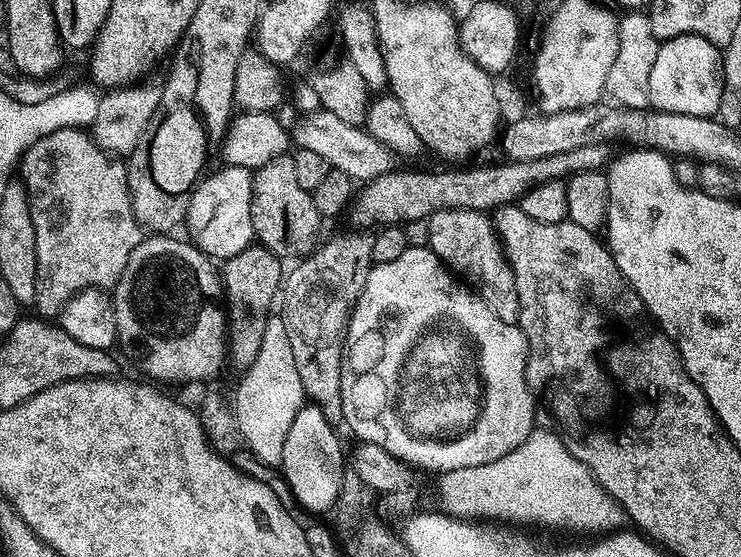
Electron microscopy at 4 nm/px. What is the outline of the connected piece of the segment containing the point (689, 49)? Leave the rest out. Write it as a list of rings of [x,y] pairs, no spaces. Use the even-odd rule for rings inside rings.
[[[679,36],[663,41],[650,73],[650,105],[658,112],[716,116],[722,98],[722,52],[701,36]]]

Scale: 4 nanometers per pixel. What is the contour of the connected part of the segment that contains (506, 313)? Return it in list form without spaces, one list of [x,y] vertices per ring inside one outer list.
[[[444,208],[440,212],[433,212],[427,219],[430,226],[430,242],[428,247],[432,253],[442,261],[465,285],[471,286],[476,295],[480,296],[502,322],[516,324],[520,319],[520,299],[518,286],[514,284],[514,270],[508,261],[508,254],[504,245],[496,235],[496,225],[485,213],[475,212],[466,208]]]

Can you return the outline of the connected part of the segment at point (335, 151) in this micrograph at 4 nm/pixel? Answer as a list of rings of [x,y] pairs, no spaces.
[[[323,110],[308,112],[296,125],[291,125],[290,140],[296,148],[311,150],[313,154],[319,154],[321,158],[326,158],[329,168],[342,170],[353,182],[367,182],[374,178],[393,171],[394,157],[392,151],[378,138],[361,126],[350,126],[350,122],[342,122],[334,114]]]

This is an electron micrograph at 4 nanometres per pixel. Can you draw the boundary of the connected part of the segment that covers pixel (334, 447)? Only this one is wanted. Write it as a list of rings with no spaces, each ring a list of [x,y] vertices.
[[[305,403],[298,410],[286,446],[282,446],[282,462],[278,465],[284,480],[290,486],[293,501],[309,513],[335,509],[339,491],[342,490],[343,472],[346,467],[346,448],[340,445],[337,429],[326,422],[322,410],[314,403]]]

